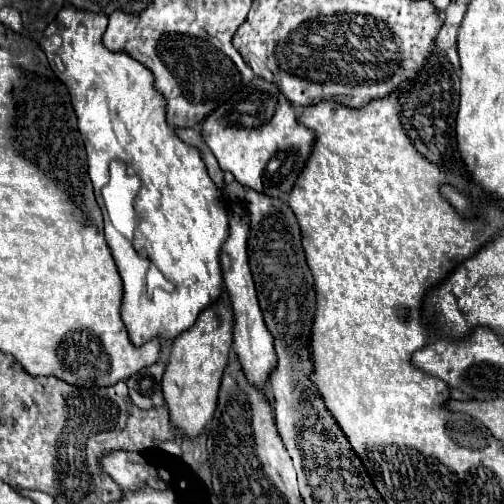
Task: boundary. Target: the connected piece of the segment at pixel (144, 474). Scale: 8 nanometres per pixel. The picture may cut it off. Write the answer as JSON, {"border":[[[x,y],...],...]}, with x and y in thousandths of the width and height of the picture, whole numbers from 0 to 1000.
{"border":[[[224,895],[208,903],[200,919],[208,935],[224,946],[224,954],[232,954],[248,978],[276,974],[280,966],[335,970],[335,962],[315,950],[312,927],[276,899]]]}

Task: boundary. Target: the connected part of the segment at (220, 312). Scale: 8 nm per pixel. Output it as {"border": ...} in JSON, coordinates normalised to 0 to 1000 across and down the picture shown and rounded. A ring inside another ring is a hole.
{"border":[[[450,593],[419,601],[395,621],[387,645],[363,657],[339,692],[339,708],[323,744],[323,784],[339,815],[339,835],[367,867],[387,871],[423,827],[438,744],[450,724],[450,704],[462,681],[462,613]]]}

